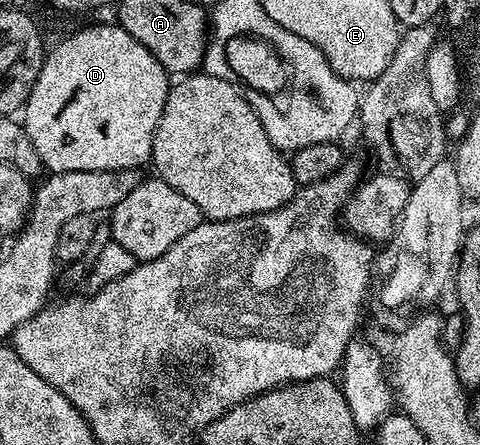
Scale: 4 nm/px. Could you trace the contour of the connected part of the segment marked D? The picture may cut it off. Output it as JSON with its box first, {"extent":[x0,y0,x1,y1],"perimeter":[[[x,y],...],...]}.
{"extent":[24,22,172,172],"perimeter":[[[113,22],[110,23],[98,23],[95,27],[82,27],[79,31],[72,32],[67,39],[60,40],[51,51],[49,48],[45,52],[42,68],[36,77],[36,85],[32,85],[32,93],[24,108],[24,116],[26,115],[24,126],[32,145],[36,145],[36,153],[40,153],[40,161],[47,172],[142,169],[145,168],[145,163],[147,166],[151,162],[150,154],[156,125],[160,125],[160,113],[164,113],[164,101],[168,101],[172,79],[164,69],[164,65],[160,65],[160,61],[156,61],[156,57],[152,57],[152,53],[148,53],[148,49],[144,49],[144,45],[140,45],[140,41],[136,41],[136,37],[132,37],[132,33],[128,33]]]}

